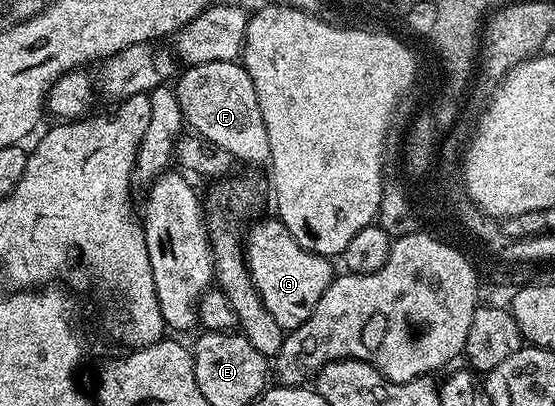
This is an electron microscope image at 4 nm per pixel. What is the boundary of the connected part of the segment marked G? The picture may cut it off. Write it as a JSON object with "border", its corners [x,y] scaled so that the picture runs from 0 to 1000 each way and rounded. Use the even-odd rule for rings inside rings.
{"border":[[[499,534],[474,539],[452,559],[452,571],[441,579],[441,626],[445,633],[445,667],[459,697],[463,722],[492,771],[492,791],[506,800],[512,820],[532,815],[550,791],[560,786],[564,761],[571,761],[571,741],[593,712],[596,690],[604,685],[605,660],[596,660],[598,640],[587,628],[573,628],[553,618],[514,564],[514,554]]]}

